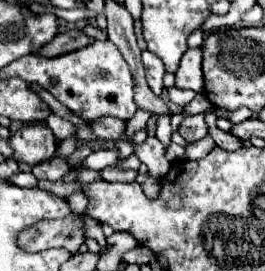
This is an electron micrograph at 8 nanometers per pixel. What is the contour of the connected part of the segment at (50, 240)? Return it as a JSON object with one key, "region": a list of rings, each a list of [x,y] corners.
{"region":[[[69,214],[61,220],[39,220],[19,236],[21,248],[27,252],[39,252],[45,248],[65,248],[71,254],[85,242],[81,216]]]}

